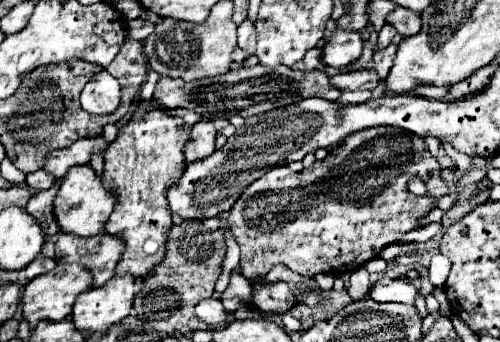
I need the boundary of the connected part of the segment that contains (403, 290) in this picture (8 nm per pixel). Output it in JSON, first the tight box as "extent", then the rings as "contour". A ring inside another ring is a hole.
{"extent":[368,278,418,304],"contour":[[[380,278],[374,282],[368,294],[374,302],[402,302],[402,304],[414,304],[418,290],[408,280],[390,280]]]}

